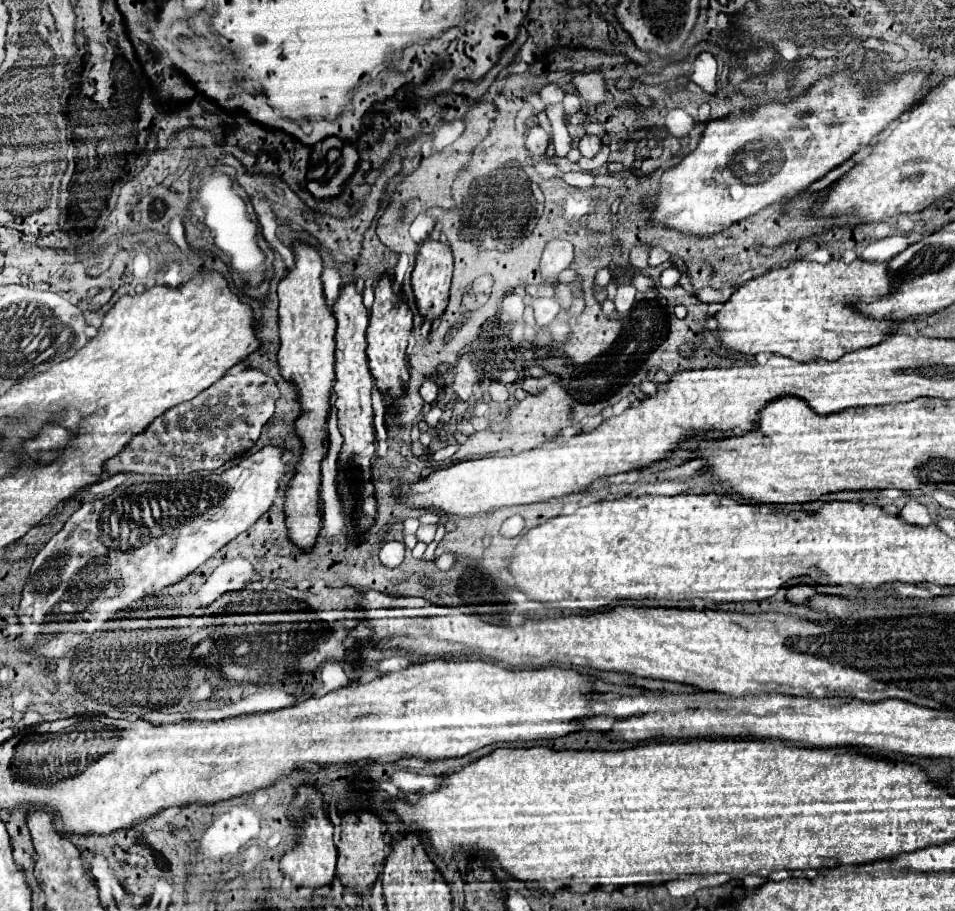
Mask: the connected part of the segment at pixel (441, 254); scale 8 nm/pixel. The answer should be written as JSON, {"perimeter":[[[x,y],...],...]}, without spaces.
{"perimeter":[[[434,237],[420,243],[416,267],[412,271],[412,289],[420,313],[428,319],[442,315],[448,303],[452,279],[452,249]]]}

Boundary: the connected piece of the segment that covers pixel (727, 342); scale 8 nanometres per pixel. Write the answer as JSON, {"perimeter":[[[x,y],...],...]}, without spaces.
{"perimeter":[[[832,257],[826,265],[816,261],[796,261],[794,265],[788,267],[768,269],[766,273],[740,285],[722,305],[722,309],[710,317],[710,323],[714,323],[714,329],[710,329],[710,333],[720,341],[724,349],[740,351],[744,355],[778,353],[800,361],[814,357],[824,357],[832,361],[840,359],[844,351],[876,345],[882,341],[886,333],[890,333],[888,327],[892,325],[892,321],[872,321],[856,313],[854,309],[846,309],[846,303],[874,301],[882,295],[888,295],[888,291],[890,291],[890,279],[886,263],[866,263],[862,259],[846,263],[842,257]]]}

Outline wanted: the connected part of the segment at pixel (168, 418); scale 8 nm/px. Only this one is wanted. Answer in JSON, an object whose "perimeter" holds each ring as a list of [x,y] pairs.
{"perimeter":[[[248,367],[236,375],[226,375],[214,385],[210,385],[206,391],[196,395],[192,401],[168,409],[164,415],[156,417],[142,433],[134,435],[118,455],[114,455],[104,463],[102,479],[118,473],[152,473],[162,477],[174,477],[196,471],[214,471],[222,467],[226,461],[244,455],[256,443],[262,427],[274,415],[278,397],[280,397],[278,383],[260,369]]]}

